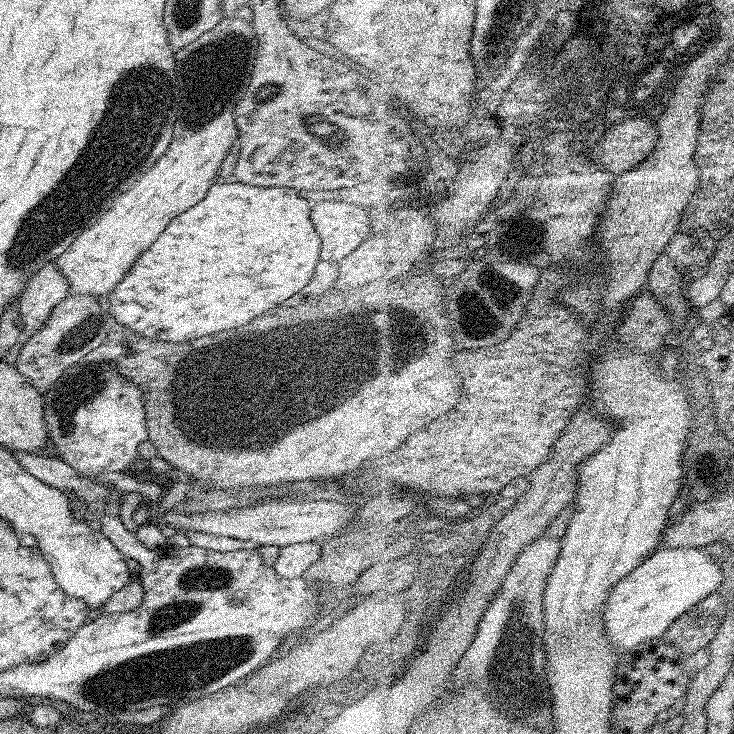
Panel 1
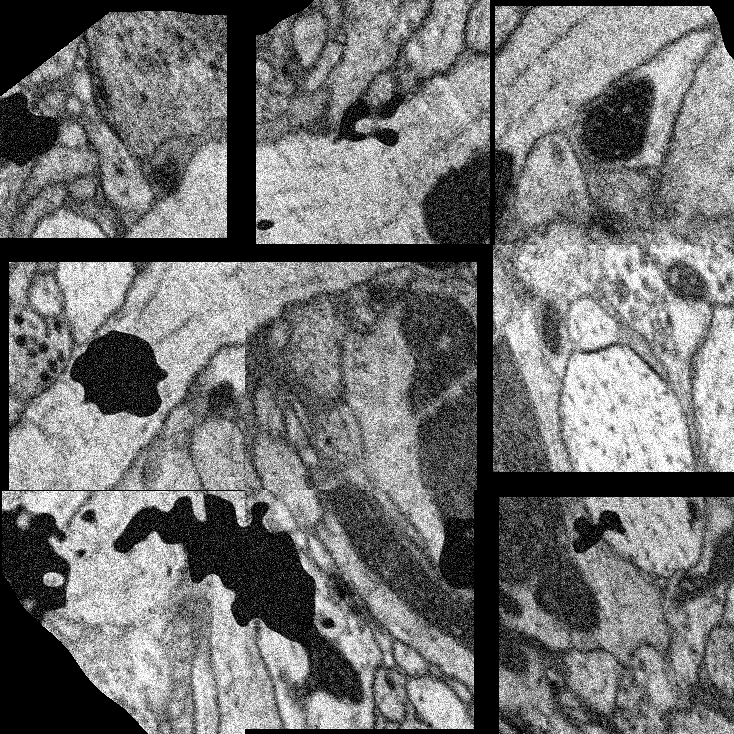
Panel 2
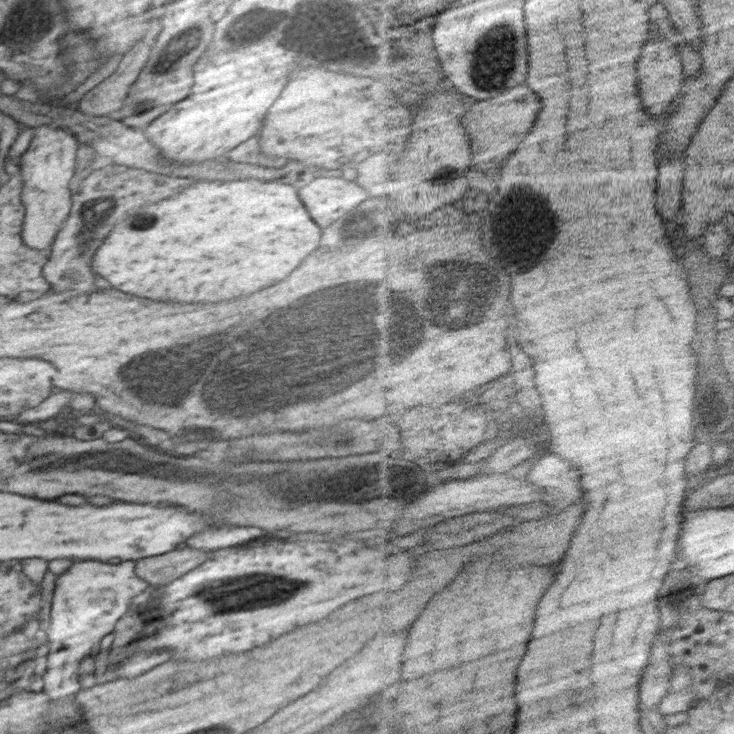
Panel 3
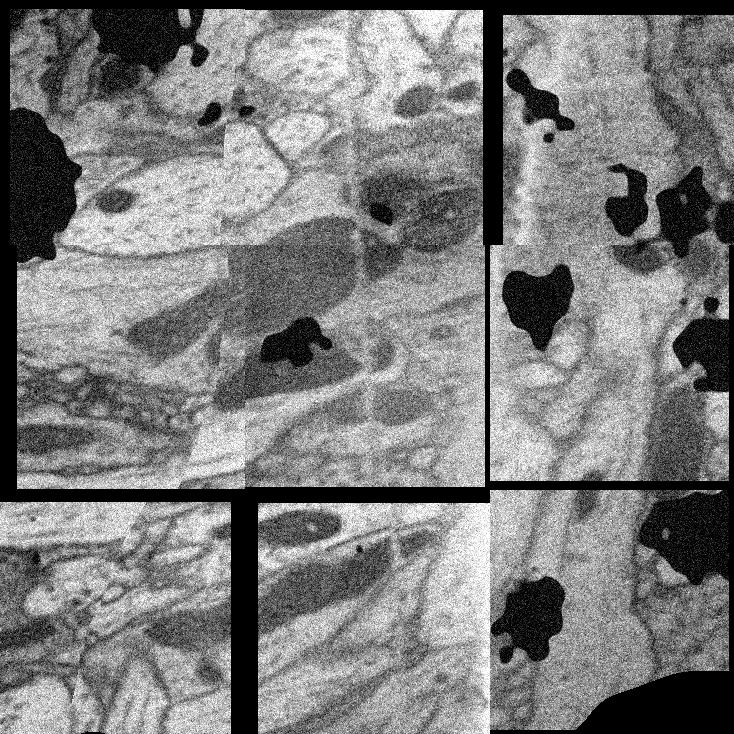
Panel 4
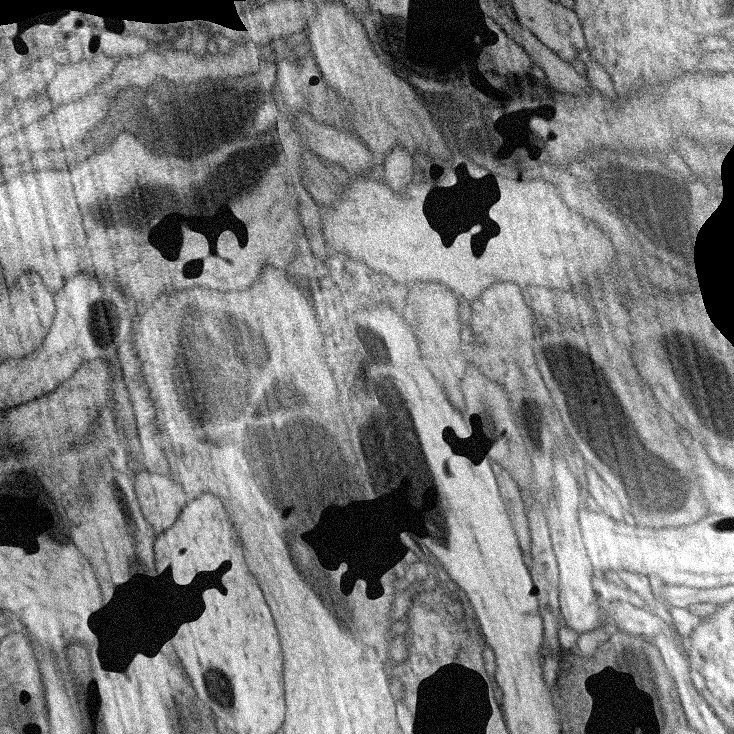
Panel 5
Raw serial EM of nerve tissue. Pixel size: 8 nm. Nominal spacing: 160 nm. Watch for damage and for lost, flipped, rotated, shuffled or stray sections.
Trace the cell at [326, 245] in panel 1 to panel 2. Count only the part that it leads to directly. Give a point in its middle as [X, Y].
[590, 327]

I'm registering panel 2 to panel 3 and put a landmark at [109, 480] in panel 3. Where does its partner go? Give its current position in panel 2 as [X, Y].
[517, 693]

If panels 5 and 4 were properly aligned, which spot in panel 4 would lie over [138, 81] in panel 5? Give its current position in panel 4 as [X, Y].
[731, 140]

